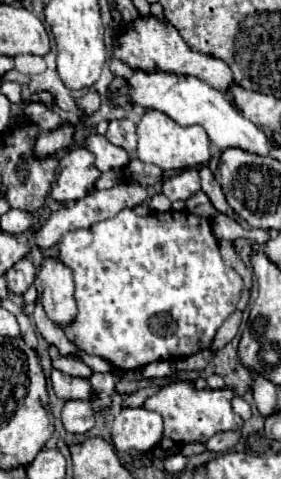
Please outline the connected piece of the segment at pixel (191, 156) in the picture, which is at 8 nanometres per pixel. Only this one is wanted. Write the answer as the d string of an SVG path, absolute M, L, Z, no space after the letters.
M148 109L138 127L138 147L136 147L136 157L144 163L152 163L164 171L172 169L184 169L184 167L194 167L194 165L204 165L210 159L210 141L206 131L200 125L192 127L180 127L176 121L172 121L168 115Z

